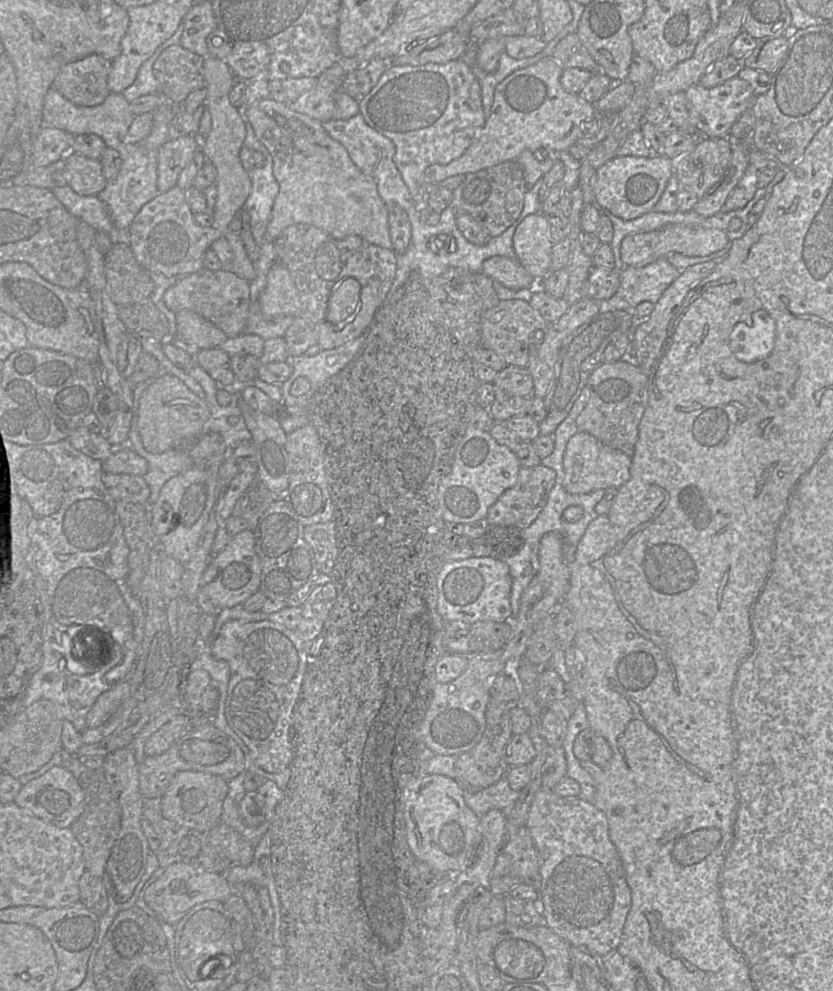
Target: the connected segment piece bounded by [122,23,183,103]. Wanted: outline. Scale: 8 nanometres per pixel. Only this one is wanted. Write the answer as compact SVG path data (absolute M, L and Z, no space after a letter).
M181 23L177 31L169 39L164 41L155 50L154 54L141 65L134 83L122 92L128 102L132 103L144 95L160 93L160 84L154 76L153 65L166 48L175 44L181 45L182 32L183 23Z

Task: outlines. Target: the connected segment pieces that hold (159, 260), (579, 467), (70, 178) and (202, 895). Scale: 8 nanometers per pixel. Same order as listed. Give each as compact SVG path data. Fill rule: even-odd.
M175 186L159 193L146 203L129 227L130 245L137 261L148 271L167 277L189 275L203 268L203 255L211 244L224 236L215 227L201 227L195 223L185 199L184 190Z
M578 431L569 439L565 449L563 487L571 495L589 494L600 489L619 489L630 479L631 462L632 458L623 452L603 444L587 432Z
M75 151L63 157L66 163L67 185L82 196L97 196L106 186L99 160L93 160Z
M180 862L167 868L160 866L154 872L147 881L145 898L161 920L176 925L195 906L207 901L225 903L232 893L231 885L224 875Z

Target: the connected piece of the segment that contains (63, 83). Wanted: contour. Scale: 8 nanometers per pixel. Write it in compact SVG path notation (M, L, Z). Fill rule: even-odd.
M90 54L65 64L55 77L53 87L77 106L97 106L111 94L108 76L112 61Z

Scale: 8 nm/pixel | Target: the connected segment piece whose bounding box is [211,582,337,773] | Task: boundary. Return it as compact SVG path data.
M334 582L316 587L303 605L303 617L295 630L269 619L245 622L231 620L226 622L211 644L211 653L216 659L229 664L231 677L226 697L226 718L231 728L251 750L257 764L269 773L281 772L289 768L294 759L294 749L290 740L294 711L300 699L308 665L317 654L311 654L311 647L321 635L324 623L337 598Z

